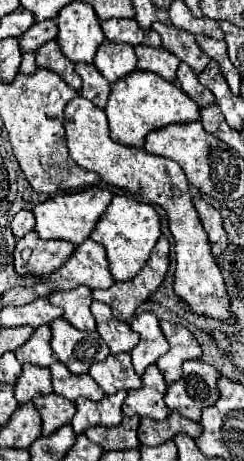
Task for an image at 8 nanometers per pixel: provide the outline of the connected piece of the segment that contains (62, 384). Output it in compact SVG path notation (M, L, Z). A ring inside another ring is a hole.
M60 361L54 363L50 367L50 371L52 371L54 393L68 401L76 401L78 397L86 397L90 401L100 401L104 397L104 393L100 391L100 387L96 385L96 381L90 375L74 375Z

